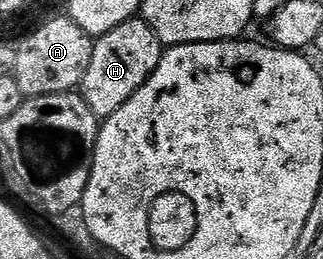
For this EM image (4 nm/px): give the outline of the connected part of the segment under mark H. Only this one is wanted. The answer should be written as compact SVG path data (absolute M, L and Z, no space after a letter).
M132 19L121 23L121 27L113 27L113 31L98 38L94 46L95 50L89 59L89 71L85 71L83 76L81 96L95 117L106 119L121 111L128 99L150 79L153 71L157 71L165 46L142 19Z

